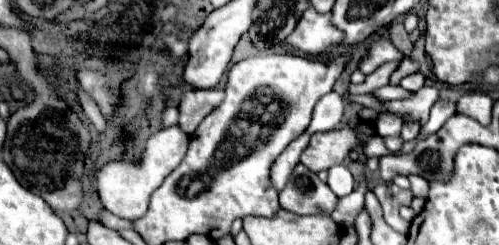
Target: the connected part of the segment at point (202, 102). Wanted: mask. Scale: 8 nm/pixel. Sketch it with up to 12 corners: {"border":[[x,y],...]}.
{"border":[[191,90],[179,104],[179,126],[193,134],[223,100],[223,90]]}

